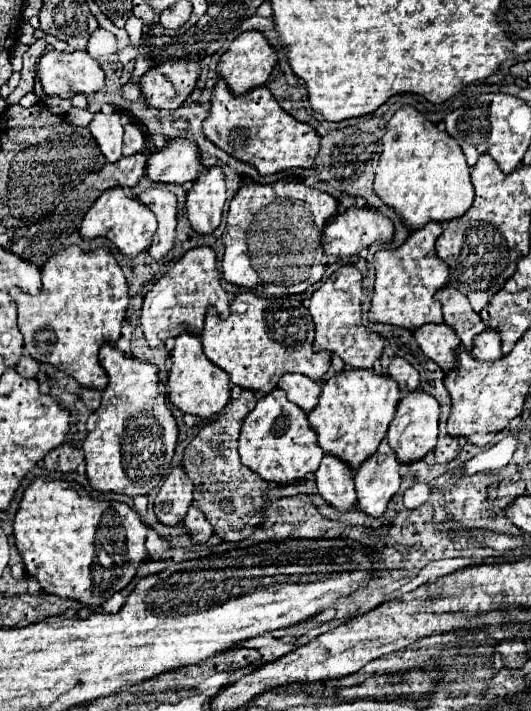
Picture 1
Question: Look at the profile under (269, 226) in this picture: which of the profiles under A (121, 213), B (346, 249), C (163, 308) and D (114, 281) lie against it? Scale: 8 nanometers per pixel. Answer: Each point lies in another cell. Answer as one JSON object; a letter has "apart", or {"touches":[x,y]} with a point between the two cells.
{"A":"apart","B":{"touches":[322,233]},"C":{"touches":[220,270]},"D":"apart"}

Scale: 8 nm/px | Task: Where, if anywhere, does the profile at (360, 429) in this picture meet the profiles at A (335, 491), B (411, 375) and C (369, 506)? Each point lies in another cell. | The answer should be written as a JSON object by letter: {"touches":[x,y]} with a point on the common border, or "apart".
{"A":{"touches":[341,460]},"B":{"touches":[396,382]},"C":{"touches":[369,456]}}

